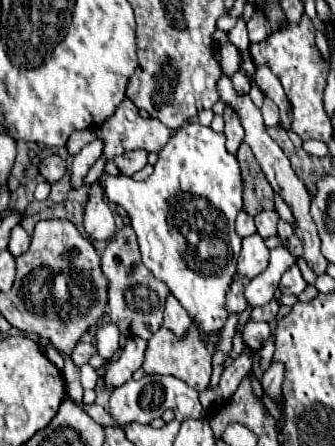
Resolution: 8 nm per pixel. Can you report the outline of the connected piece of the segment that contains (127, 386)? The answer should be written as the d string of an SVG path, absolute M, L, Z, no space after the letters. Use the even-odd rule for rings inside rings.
M145 374L141 380L129 380L125 382L123 386L117 386L113 388L111 392L111 398L109 398L109 412L119 420L119 424L129 424L129 422L139 422L139 424L149 424L151 420L155 418L161 418L163 410L173 410L173 412L179 412L179 406L177 406L177 398L179 396L189 396L195 404L193 404L193 410L199 412L201 404L199 404L199 394L187 386L185 382L181 382L179 378L175 376L149 376Z

